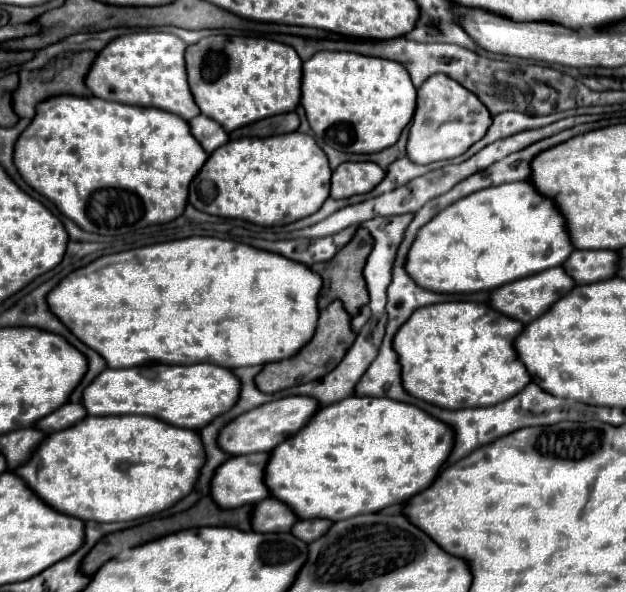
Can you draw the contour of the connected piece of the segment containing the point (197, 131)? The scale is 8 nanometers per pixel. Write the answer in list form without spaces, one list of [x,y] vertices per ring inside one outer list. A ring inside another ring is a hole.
[[[203,114],[189,120],[189,126],[191,126],[191,134],[195,136],[195,140],[203,146],[207,154],[211,154],[215,148],[223,146],[229,140],[229,134],[217,122]]]

